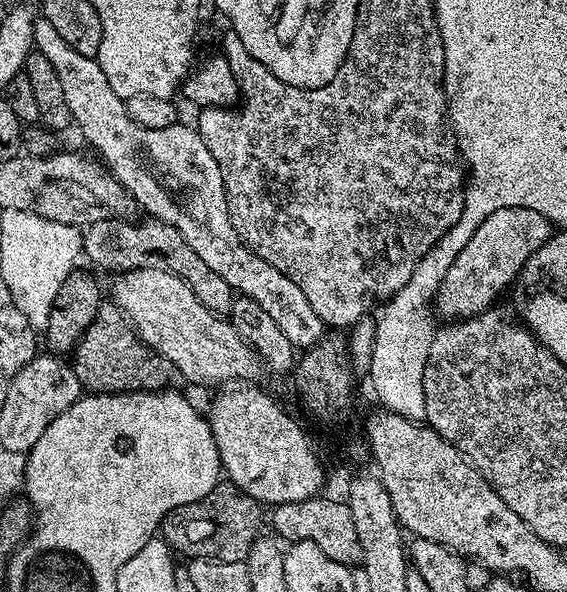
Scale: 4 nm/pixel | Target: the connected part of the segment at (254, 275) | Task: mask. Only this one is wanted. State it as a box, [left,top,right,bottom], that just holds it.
[34,19,324,351]

